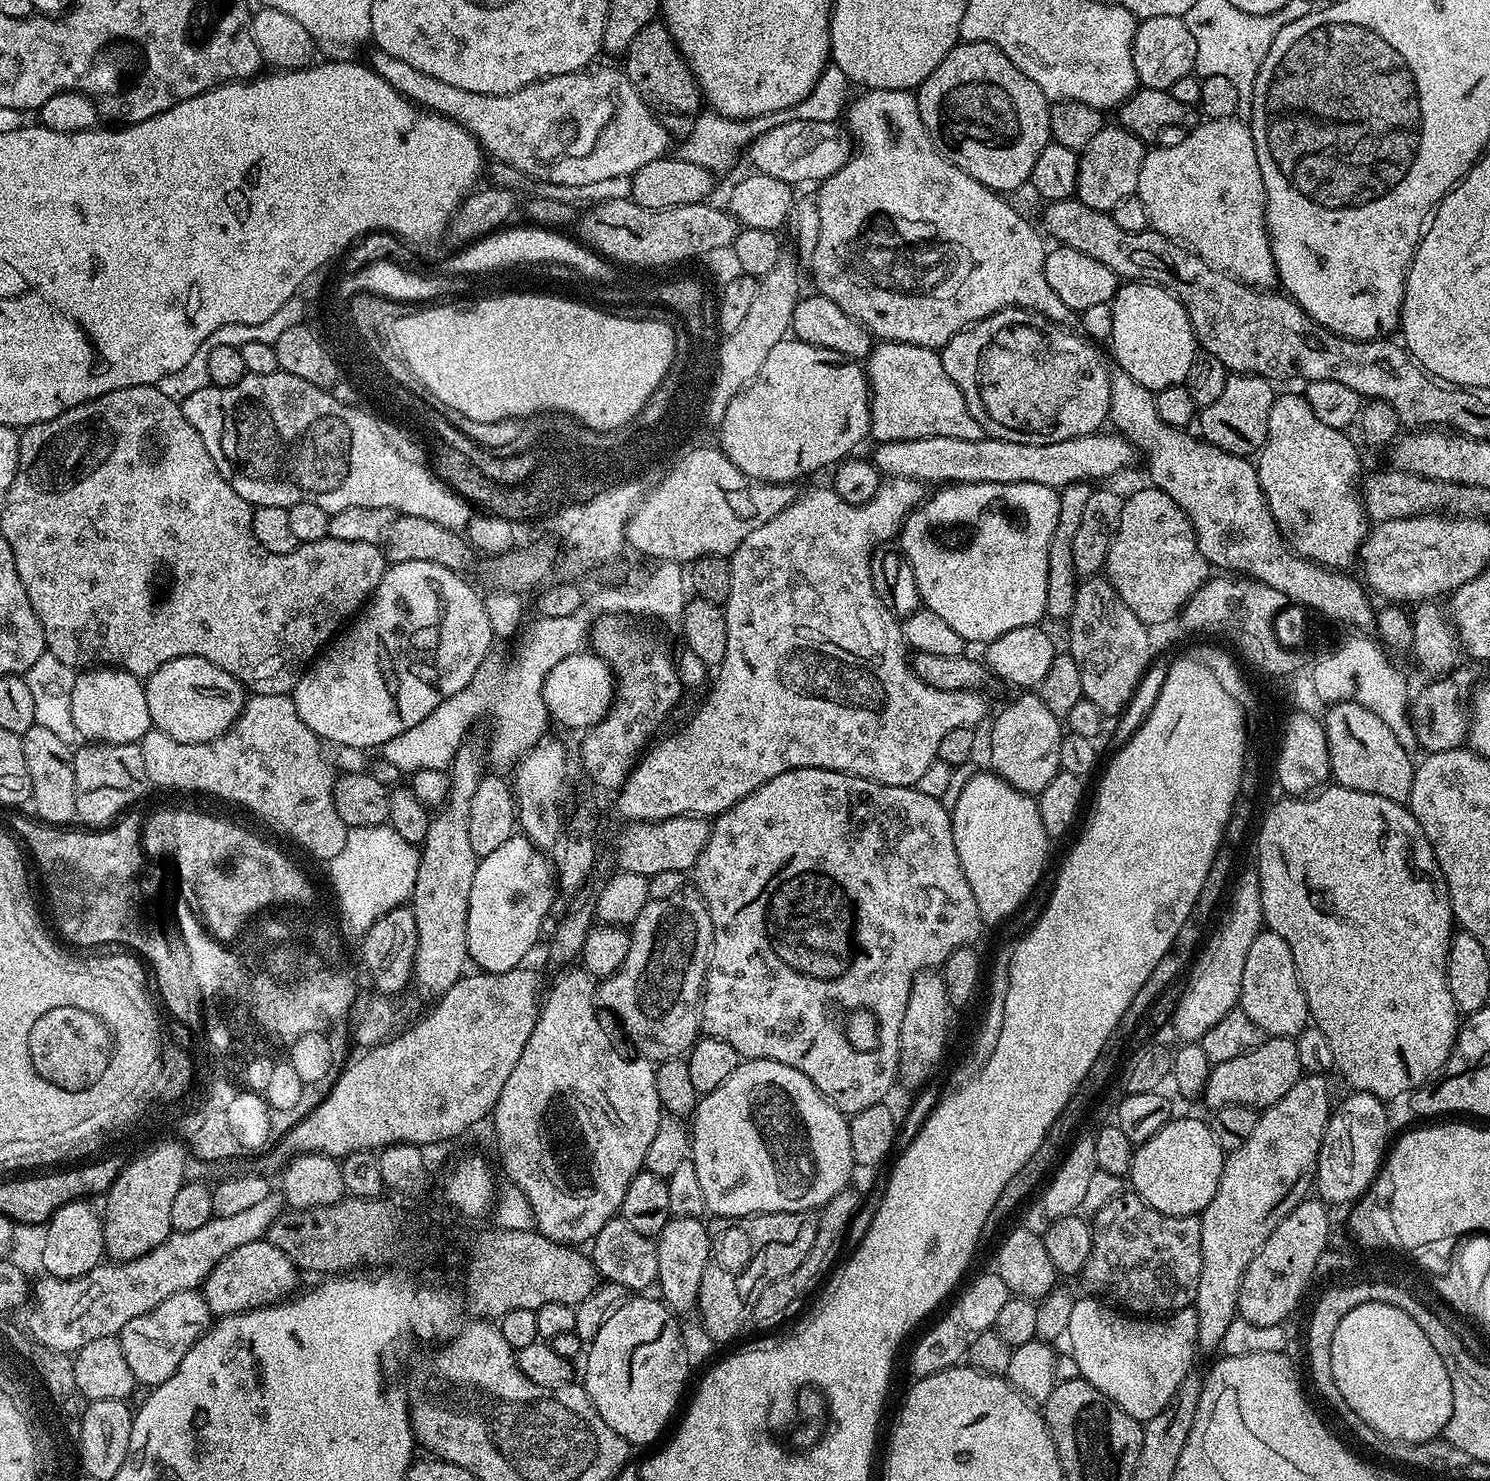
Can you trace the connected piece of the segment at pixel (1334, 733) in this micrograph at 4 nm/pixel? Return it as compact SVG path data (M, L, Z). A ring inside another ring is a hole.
M1342 700L1331 705L1332 708L1322 723L1326 730L1326 742L1330 754L1331 779L1350 790L1362 790L1366 794L1378 794L1401 802L1407 801L1412 785L1414 760L1398 746L1390 726L1378 718L1366 706L1352 700Z

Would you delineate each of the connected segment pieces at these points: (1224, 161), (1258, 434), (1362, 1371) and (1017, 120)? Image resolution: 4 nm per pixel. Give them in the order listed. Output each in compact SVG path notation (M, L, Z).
M1235 118L1205 119L1189 132L1192 133L1182 137L1177 144L1152 148L1144 156L1135 195L1139 196L1142 206L1146 206L1149 225L1185 248L1197 252L1219 272L1225 272L1254 288L1271 289L1277 283L1276 263L1272 257L1268 226L1264 223L1264 183L1262 170L1258 170L1258 154L1254 150L1251 127Z
M1229 375L1221 396L1210 402L1210 406L1199 409L1198 425L1200 424L1201 432L1199 435L1207 443L1232 456L1255 457L1268 437L1270 406L1277 397L1272 388L1273 381L1266 379L1265 376Z
M1377 1300L1354 1306L1354 1310L1350 1310L1350 1314L1346 1314L1346 1318L1342 1318L1334 1330L1334 1342L1330 1342L1330 1366L1344 1404L1387 1440L1401 1440L1404 1444L1435 1440L1443 1433L1446 1422L1450 1422L1450 1374L1438 1350L1430 1346L1426 1330L1422 1330L1422 1326L1418 1326L1418 1322L1414 1322L1406 1310L1398 1310L1398 1306Z
M966 40L957 42L934 66L920 87L914 92L918 102L918 110L922 114L922 122L926 126L932 145L938 149L951 164L957 164L970 178L982 182L993 192L1009 194L1032 179L1034 162L1038 162L1038 154L1052 140L1050 134L1050 101L1038 90L998 46L990 42L974 42Z

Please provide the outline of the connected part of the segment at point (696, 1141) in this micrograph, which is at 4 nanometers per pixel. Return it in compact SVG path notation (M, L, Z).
M744 1060L718 1086L718 1090L710 1090L699 1097L695 1111L690 1116L690 1158L694 1162L694 1171L698 1174L698 1182L702 1186L702 1198L706 1198L706 1209L713 1217L722 1216L755 1216L758 1212L811 1212L824 1207L834 1194L838 1194L843 1188L849 1187L854 1169L852 1151L850 1150L850 1130L848 1129L849 1117L839 1112L832 1103L821 1094L814 1082L806 1078L794 1066L786 1066L782 1062L773 1060Z

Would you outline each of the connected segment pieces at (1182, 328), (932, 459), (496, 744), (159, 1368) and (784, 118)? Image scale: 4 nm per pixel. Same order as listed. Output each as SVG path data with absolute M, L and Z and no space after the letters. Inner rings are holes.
M1124 282L1117 288L1111 306L1114 314L1114 330L1110 347L1112 356L1116 359L1115 367L1121 372L1130 374L1134 382L1142 382L1142 386L1146 386L1154 394L1161 392L1166 386L1182 384L1186 374L1190 374L1190 362L1194 362L1198 345L1190 326L1190 318L1183 306L1176 301L1176 297L1156 284Z
M1108 430L1093 432L1090 436L1079 436L1078 438L1070 438L1066 442L1050 442L1049 444L1031 444L1030 442L1006 442L999 440L993 436L989 436L983 440L971 440L970 438L954 438L953 436L935 436L934 438L918 438L917 440L907 440L906 442L886 442L885 444L876 444L874 450L876 453L871 454L870 460L875 468L879 470L885 477L891 478L910 478L911 480L919 480L927 485L935 484L1013 484L1014 482L1034 482L1038 486L1046 486L1047 488L1062 489L1071 484L1083 484L1085 482L1093 482L1092 480L1100 480L1096 482L1104 482L1107 476L1116 476L1134 457L1134 449L1129 440L1124 439L1119 434L1113 434Z
M656 562L651 566L653 568L649 572L634 577L629 584L624 584L621 588L604 588L601 592L594 593L593 596L589 595L584 604L578 610L574 610L574 614L570 614L570 618L540 616L537 619L537 624L525 634L524 641L517 646L516 653L513 654L509 664L504 660L495 660L495 658L484 660L482 666L478 666L474 678L466 687L458 690L458 694L454 694L443 700L438 706L434 706L434 710L430 710L430 714L426 714L426 718L422 718L422 722L418 722L418 726L410 726L410 730L397 734L395 738L390 738L390 742L386 742L382 746L382 757L391 765L396 766L401 774L411 774L418 770L447 770L451 768L452 759L460 745L469 739L468 731L471 730L472 723L482 719L483 716L489 716L492 719L493 736L492 741L486 744L487 763L491 767L493 764L496 767L493 769L496 770L511 769L532 747L549 735L550 717L546 706L540 699L540 691L546 682L546 674L550 674L550 670L554 670L554 666L558 666L558 662L562 662L562 658L585 651L590 640L592 624L601 614L623 614L632 618L635 617L635 612L645 612L648 616L664 616L667 612L673 612L673 614L683 612L686 603L686 595L684 596L684 588L686 592L685 569L681 565L671 562Z
M200 1290L170 1294L170 1298L166 1298L166 1302L158 1302L154 1310L138 1314L138 1318L130 1318L118 1339L136 1383L155 1386L166 1382L166 1378L178 1370L182 1358L186 1358L186 1350L190 1350L196 1339L208 1331L213 1320L214 1313L208 1308Z
M829 64L824 68L820 80L815 84L810 96L786 111L771 112L770 115L755 116L752 120L732 120L728 116L719 116L711 110L701 111L697 116L692 131L683 141L683 159L694 162L694 166L702 166L710 173L724 172L735 162L735 152L747 149L752 141L766 134L774 126L782 125L788 121L837 121L847 107L850 82L835 65ZM840 114L840 117L838 117Z

